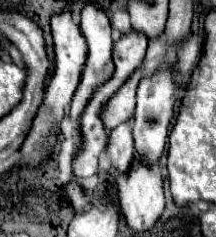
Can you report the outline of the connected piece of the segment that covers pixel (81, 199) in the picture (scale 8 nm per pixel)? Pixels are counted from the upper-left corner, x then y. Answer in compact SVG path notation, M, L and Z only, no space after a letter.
M71 180L71 182L67 184L67 188L65 188L65 198L73 204L75 212L89 208L89 204L87 204L87 200L85 200L85 192L83 192L83 188L77 184L77 180Z

